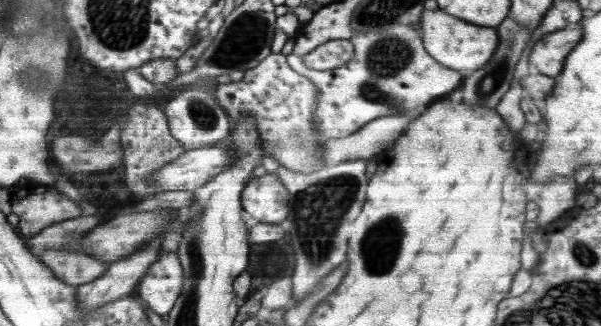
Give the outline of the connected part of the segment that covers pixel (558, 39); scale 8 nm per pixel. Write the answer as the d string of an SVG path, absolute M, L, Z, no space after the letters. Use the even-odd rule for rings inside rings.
M582 20L543 36L531 48L528 62L541 74L557 78L565 66L566 58L583 38L581 24Z

